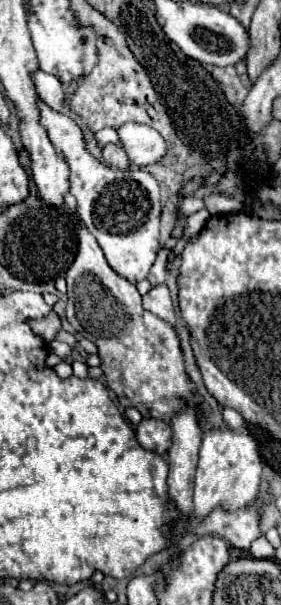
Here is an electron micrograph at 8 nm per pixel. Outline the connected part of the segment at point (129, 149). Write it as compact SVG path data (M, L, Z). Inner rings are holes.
M128 122L118 130L118 138L130 158L130 162L138 168L152 166L160 162L166 154L166 142L158 130L146 124Z

